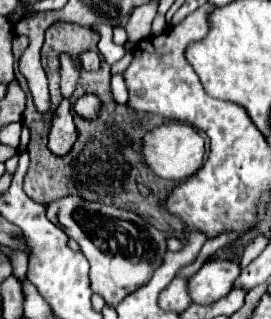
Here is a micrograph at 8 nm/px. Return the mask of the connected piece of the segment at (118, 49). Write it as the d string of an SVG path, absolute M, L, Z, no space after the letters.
M99 26L95 28L99 34L101 34L101 40L99 40L99 52L103 54L103 58L109 62L109 64L115 64L123 58L123 46L117 46L111 38L111 30L107 30L105 26Z

